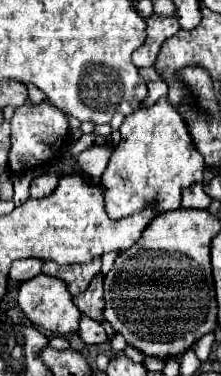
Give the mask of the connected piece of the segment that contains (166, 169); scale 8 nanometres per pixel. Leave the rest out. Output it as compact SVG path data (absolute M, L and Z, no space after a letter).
M160 98L154 106L138 108L126 116L120 126L120 142L100 178L106 212L112 220L120 220L148 206L154 206L156 214L176 210L180 208L182 188L202 182L204 168L204 158L196 152L186 122L168 98Z

